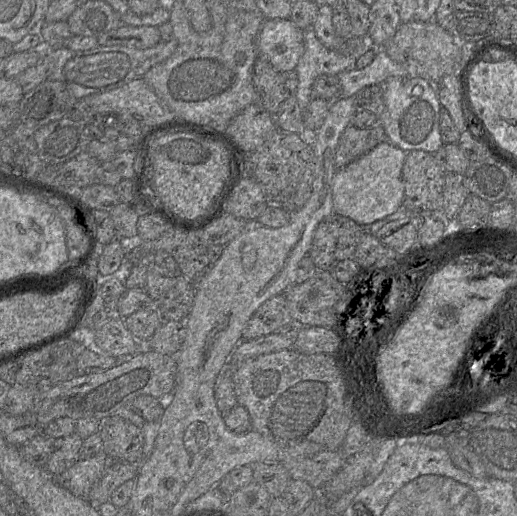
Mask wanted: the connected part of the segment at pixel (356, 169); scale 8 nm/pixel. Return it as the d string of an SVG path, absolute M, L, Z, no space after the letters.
M383 141L368 153L337 170L333 177L333 212L366 226L393 214L402 205L402 167L406 153Z

